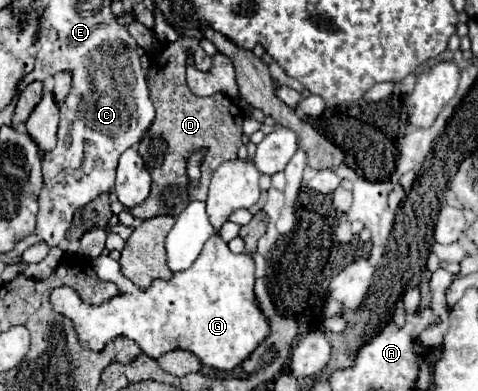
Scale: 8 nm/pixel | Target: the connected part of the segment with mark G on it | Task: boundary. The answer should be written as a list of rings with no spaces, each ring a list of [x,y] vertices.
[[[212,238],[204,244],[200,256],[194,260],[194,264],[188,270],[174,272],[170,280],[156,278],[148,288],[136,286],[132,280],[128,280],[120,272],[120,264],[112,260],[110,256],[100,255],[92,261],[92,265],[98,277],[108,282],[114,282],[118,286],[118,294],[110,298],[108,302],[102,302],[98,306],[82,302],[82,298],[70,288],[70,286],[58,286],[50,294],[52,306],[66,318],[72,320],[76,336],[80,344],[86,350],[100,352],[106,348],[106,344],[118,336],[126,336],[128,340],[136,342],[150,358],[160,358],[166,352],[172,350],[186,350],[192,352],[194,356],[200,358],[202,364],[218,368],[218,370],[234,370],[242,360],[252,354],[252,350],[266,338],[270,332],[270,326],[266,318],[262,316],[258,304],[256,304],[256,294],[254,294],[254,260],[246,252],[234,254],[226,242],[212,242]]]

